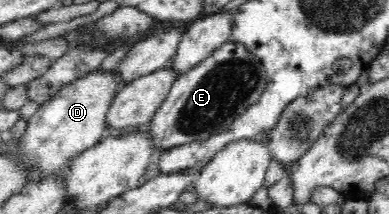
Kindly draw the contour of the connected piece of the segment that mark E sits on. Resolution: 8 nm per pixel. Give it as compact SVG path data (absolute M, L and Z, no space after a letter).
M228 40L223 43L210 57L203 59L188 73L178 76L170 86L166 97L153 113L152 119L145 125L149 142L154 155L152 159L158 159L163 152L173 149L184 143L192 141L204 141L211 135L224 131L232 125L233 121L244 113L247 107L255 104L264 93L267 86L267 73L265 67L248 50L235 41Z

